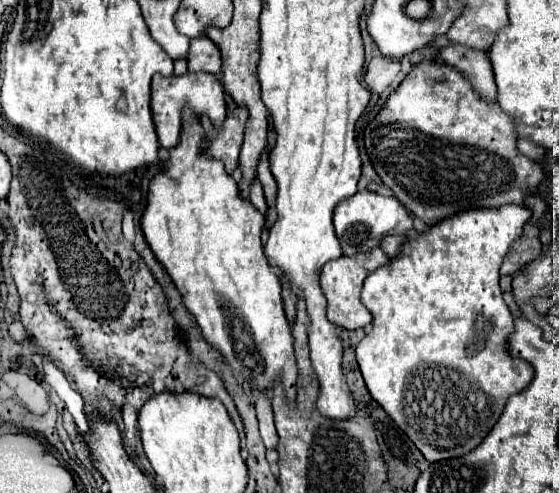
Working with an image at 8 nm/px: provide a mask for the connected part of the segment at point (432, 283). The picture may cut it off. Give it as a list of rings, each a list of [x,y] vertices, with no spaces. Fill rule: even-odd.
[[[500,206],[498,210],[466,210],[466,214],[454,214],[454,218],[446,218],[446,222],[436,222],[434,226],[428,226],[424,232],[416,236],[408,236],[406,242],[400,248],[400,254],[392,258],[388,264],[380,266],[374,270],[366,280],[362,288],[362,304],[370,310],[372,314],[372,330],[366,334],[360,344],[356,346],[356,360],[362,370],[362,376],[366,380],[366,386],[372,394],[372,398],[388,412],[388,416],[406,432],[406,436],[416,444],[416,448],[426,456],[428,462],[438,462],[438,460],[448,460],[448,458],[458,458],[474,450],[486,434],[494,428],[498,422],[506,400],[512,394],[522,392],[534,378],[534,368],[530,362],[522,358],[512,358],[508,352],[508,334],[514,332],[514,320],[504,304],[502,290],[500,290],[500,264],[504,256],[510,250],[510,244],[522,236],[522,226],[532,218],[532,210],[526,206]]]

